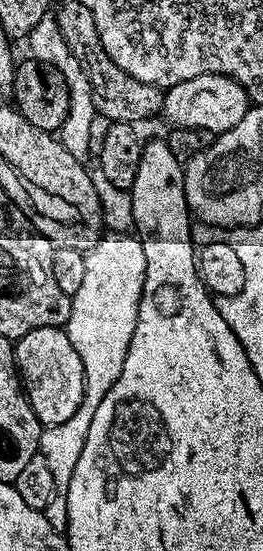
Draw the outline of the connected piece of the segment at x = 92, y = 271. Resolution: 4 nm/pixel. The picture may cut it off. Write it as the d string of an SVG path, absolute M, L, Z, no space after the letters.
M98 169L91 174L91 179L97 192L97 200L101 204L104 227L108 231L116 230L119 234L104 233L86 253L85 276L81 280L81 288L77 288L77 292L70 295L71 315L65 329L69 340L73 340L73 348L77 348L77 356L81 356L85 372L85 392L81 408L73 417L65 420L63 426L44 428L39 441L38 454L45 456L45 464L49 464L49 473L53 476L55 485L55 498L48 504L45 513L49 524L53 524L53 528L60 532L66 531L67 528L69 480L73 480L73 468L77 468L77 460L81 460L81 448L85 448L89 424L93 424L97 404L105 400L105 394L121 376L121 368L125 364L133 340L133 330L137 328L139 301L143 295L147 263L138 237L130 233L123 234L135 225L130 193L117 188L108 180L105 172Z

